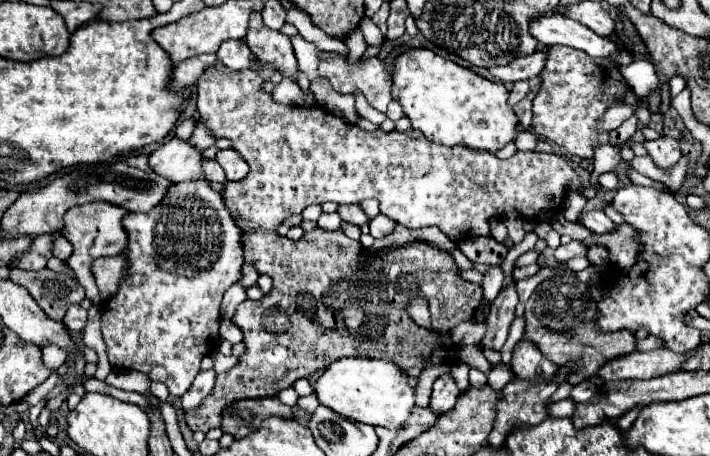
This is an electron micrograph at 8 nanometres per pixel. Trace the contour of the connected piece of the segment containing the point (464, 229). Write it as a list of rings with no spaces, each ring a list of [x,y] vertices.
[[[217,61],[211,69],[207,69],[207,73],[203,73],[203,77],[199,79],[197,83],[197,109],[199,109],[199,115],[201,115],[201,121],[203,125],[211,131],[211,135],[215,139],[229,139],[233,143],[233,149],[249,163],[249,173],[245,179],[241,181],[227,181],[223,185],[223,201],[231,213],[231,217],[235,219],[235,223],[241,227],[241,229],[277,229],[291,213],[301,213],[307,205],[313,205],[313,203],[325,203],[325,201],[335,201],[335,203],[361,203],[363,199],[377,199],[379,205],[381,205],[381,213],[395,219],[399,225],[407,227],[407,229],[419,229],[419,227],[429,227],[429,225],[435,225],[439,227],[453,243],[461,241],[461,239],[467,239],[467,237],[475,237],[475,235],[487,235],[487,223],[491,217],[503,217],[505,213],[509,211],[517,211],[521,213],[523,217],[539,217],[541,213],[551,213],[551,211],[559,211],[561,205],[563,205],[563,199],[567,197],[569,191],[577,191],[577,193],[583,193],[585,187],[581,183],[581,177],[577,175],[577,171],[569,165],[569,161],[561,155],[555,155],[555,153],[539,153],[539,151],[517,151],[513,157],[509,159],[499,159],[495,157],[493,153],[489,151],[475,151],[475,149],[467,149],[465,145],[459,145],[459,147],[445,147],[445,145],[435,145],[433,141],[425,139],[423,133],[415,131],[415,129],[409,129],[405,133],[399,133],[399,131],[391,131],[391,133],[385,133],[383,129],[377,129],[377,131],[363,131],[361,127],[357,125],[347,125],[341,117],[335,117],[333,113],[325,111],[323,107],[291,107],[291,105],[281,105],[281,103],[275,103],[273,101],[273,95],[271,93],[265,93],[263,91],[263,83],[271,77],[271,67],[265,65],[261,67],[259,71],[249,71],[249,69],[243,69],[243,71],[231,71],[227,69],[225,65],[221,65],[221,61]]]

